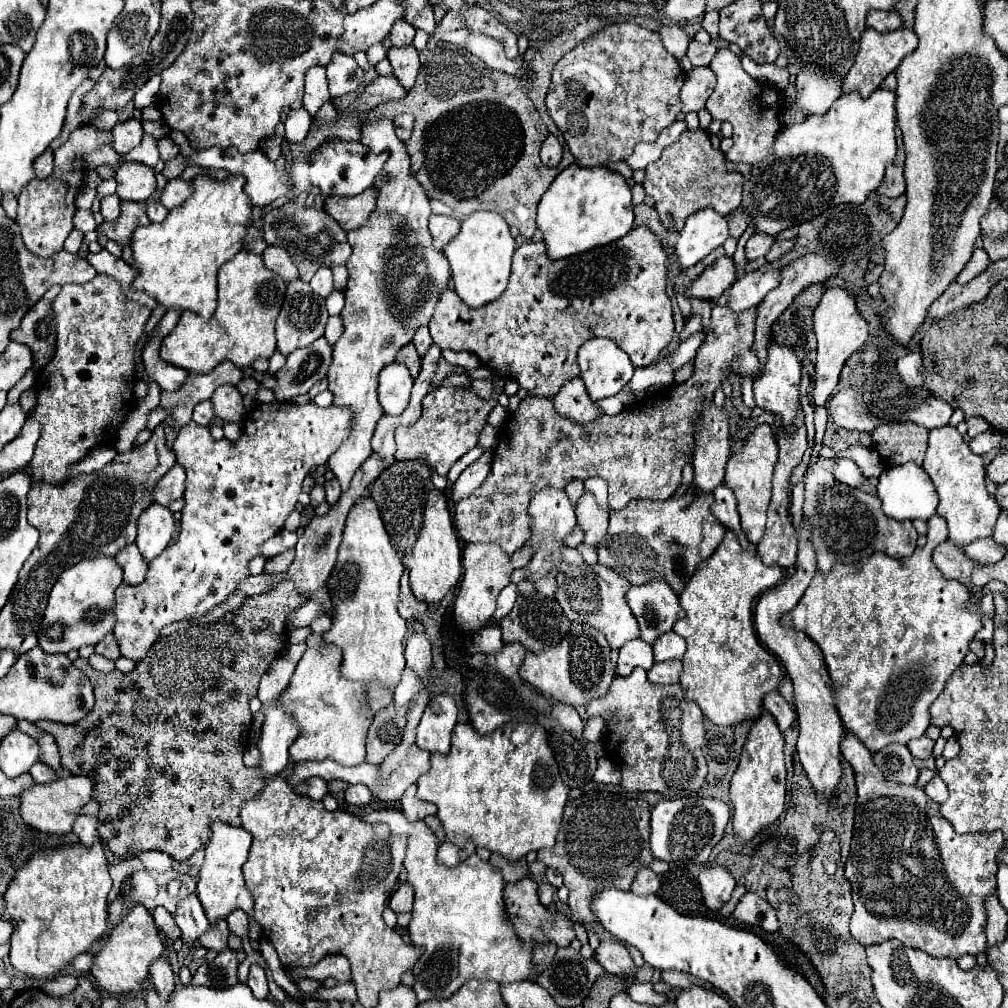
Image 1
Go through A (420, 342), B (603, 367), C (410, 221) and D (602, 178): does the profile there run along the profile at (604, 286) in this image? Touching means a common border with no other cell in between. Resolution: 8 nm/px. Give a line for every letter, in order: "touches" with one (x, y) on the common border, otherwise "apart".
A: touches (430, 335)
B: touches (608, 339)
C: touches (436, 305)
D: touches (579, 253)

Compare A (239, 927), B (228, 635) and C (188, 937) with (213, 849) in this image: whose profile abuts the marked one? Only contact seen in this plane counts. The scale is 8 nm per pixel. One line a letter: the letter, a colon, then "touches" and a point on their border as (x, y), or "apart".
A: touches (244, 913)
B: touches (220, 821)
C: touches (202, 907)

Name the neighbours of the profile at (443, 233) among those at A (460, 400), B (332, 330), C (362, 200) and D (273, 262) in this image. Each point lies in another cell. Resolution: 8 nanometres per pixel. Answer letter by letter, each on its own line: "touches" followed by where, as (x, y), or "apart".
A: apart
B: apart
C: apart
D: apart

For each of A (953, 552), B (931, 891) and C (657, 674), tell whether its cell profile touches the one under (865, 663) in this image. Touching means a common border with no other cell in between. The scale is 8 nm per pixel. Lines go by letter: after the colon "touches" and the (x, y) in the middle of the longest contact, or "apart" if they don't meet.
A: touches (940, 570)
B: touches (860, 740)
C: apart

